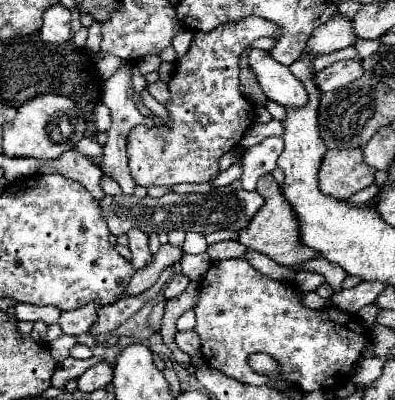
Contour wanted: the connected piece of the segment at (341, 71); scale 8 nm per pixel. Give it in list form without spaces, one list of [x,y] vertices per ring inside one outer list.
[[[338,61],[326,67],[324,71],[314,75],[314,85],[326,93],[326,91],[336,91],[344,87],[346,83],[352,83],[362,75],[362,63],[360,61]]]

